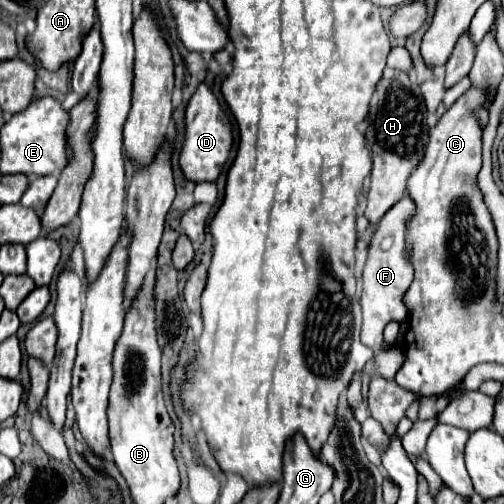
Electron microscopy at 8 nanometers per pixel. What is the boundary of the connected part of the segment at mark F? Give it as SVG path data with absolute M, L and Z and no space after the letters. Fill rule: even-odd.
M407 194L383 216L383 220L377 226L377 234L369 246L369 256L363 270L363 294L361 294L361 308L363 308L363 330L361 330L361 342L375 352L377 372L379 376L393 380L397 370L401 368L405 360L403 347L395 346L389 350L383 350L383 328L387 322L397 320L403 322L409 317L409 312L401 296L411 284L411 260L407 258L407 218L415 214L415 202L407 198Z

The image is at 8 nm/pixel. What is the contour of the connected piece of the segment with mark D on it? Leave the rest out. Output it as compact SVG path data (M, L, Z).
M199 84L185 108L185 142L179 154L179 168L183 176L191 182L199 182L199 180L213 182L221 174L229 158L231 144L233 144L233 134L231 134L231 122L227 114L219 106L211 90L205 84Z

